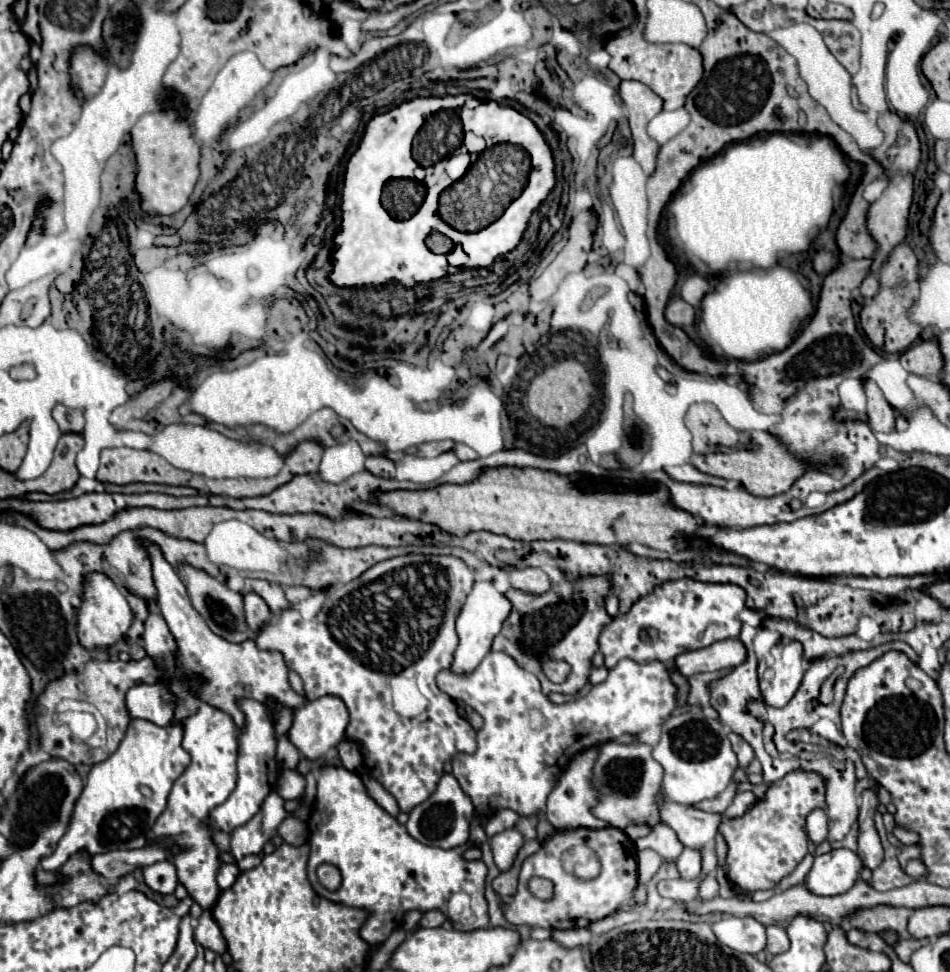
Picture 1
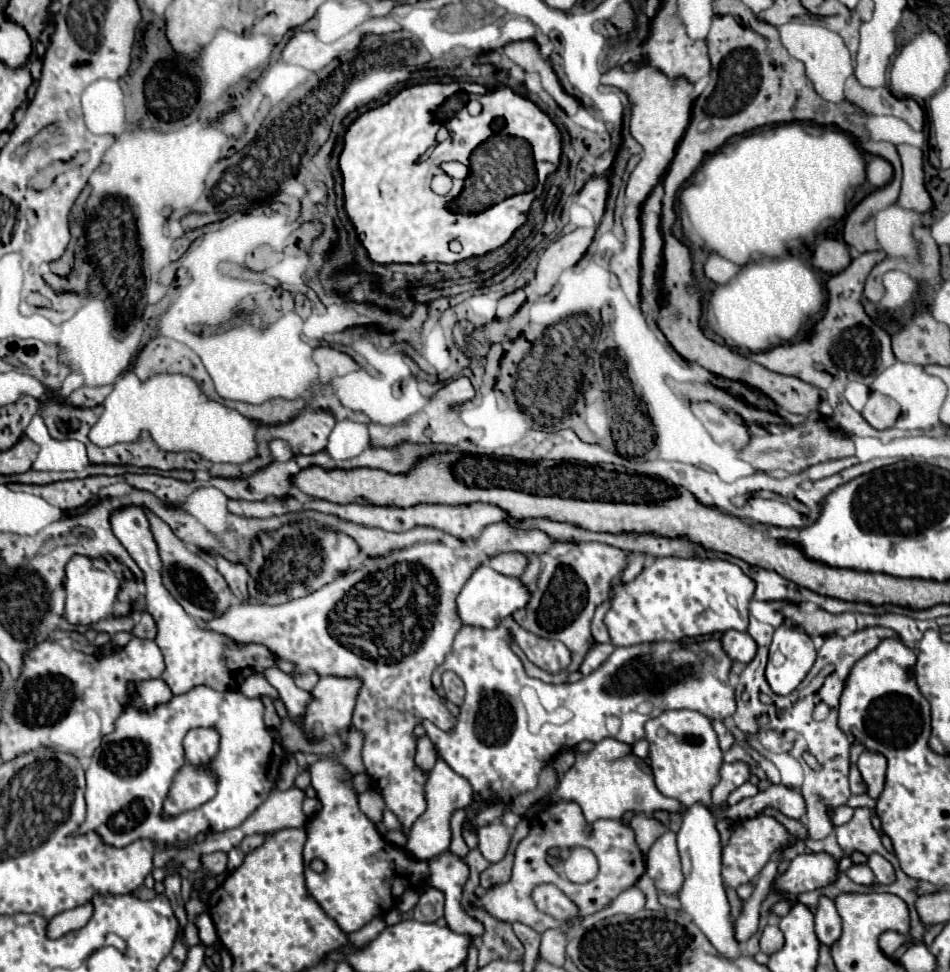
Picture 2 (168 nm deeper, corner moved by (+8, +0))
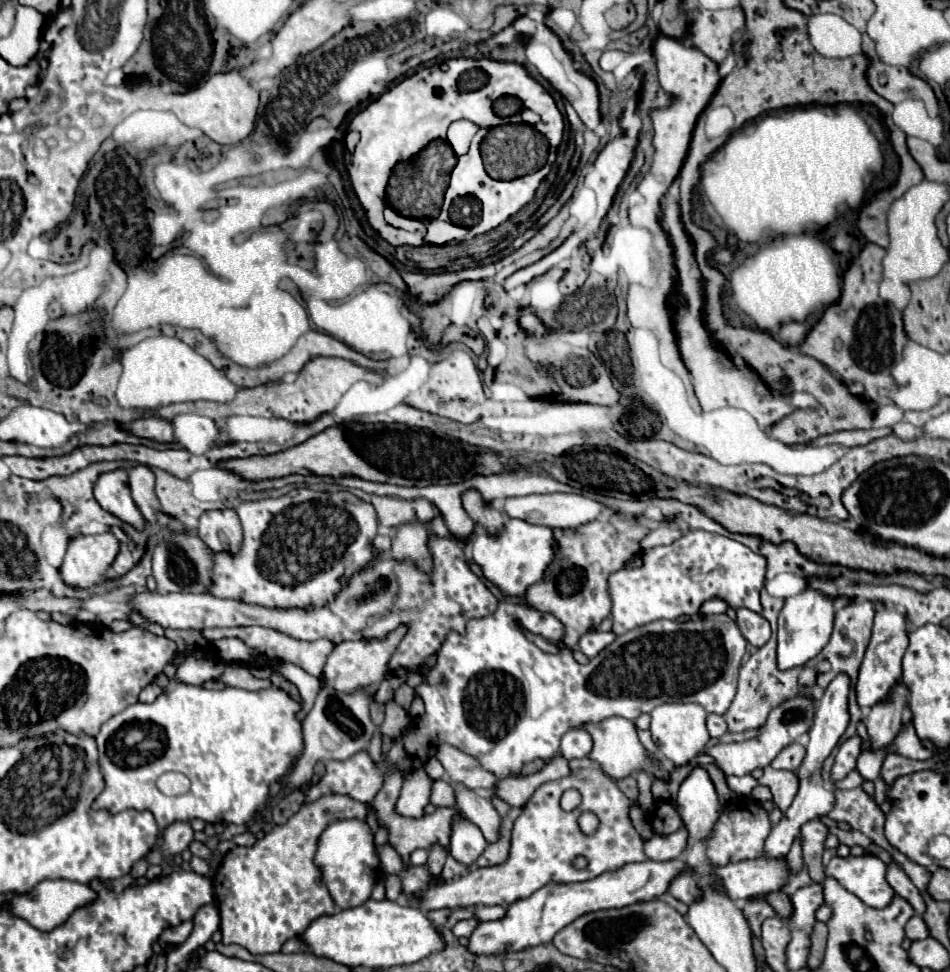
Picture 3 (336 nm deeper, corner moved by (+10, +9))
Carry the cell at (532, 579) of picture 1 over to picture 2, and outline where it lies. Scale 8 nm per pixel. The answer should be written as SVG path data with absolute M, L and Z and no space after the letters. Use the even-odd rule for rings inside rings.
M504 552L504 554L498 554L494 558L488 560L488 564L498 570L500 574L506 574L506 576L522 576L524 568L528 566L528 560L524 554L520 552Z

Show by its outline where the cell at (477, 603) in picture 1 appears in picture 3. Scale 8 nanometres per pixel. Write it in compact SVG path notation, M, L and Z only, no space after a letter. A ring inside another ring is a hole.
M508 519L500 537L482 533L472 547L472 561L480 567L482 577L500 589L502 595L520 597L532 583L542 579L544 567L548 567L554 555L554 537L552 529L548 527L536 527L520 519Z

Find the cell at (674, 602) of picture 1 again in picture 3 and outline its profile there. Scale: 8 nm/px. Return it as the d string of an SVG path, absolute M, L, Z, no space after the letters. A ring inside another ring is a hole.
M686 531L680 539L676 539L672 545L666 547L654 547L642 553L642 565L636 569L620 569L608 577L608 595L612 601L612 633L624 635L626 631L632 631L636 627L648 625L652 621L660 619L680 619L684 615L698 615L704 601L710 599L722 599L732 609L750 609L754 613L760 613L760 589L764 587L764 557L750 551L742 543L708 533L708 531Z

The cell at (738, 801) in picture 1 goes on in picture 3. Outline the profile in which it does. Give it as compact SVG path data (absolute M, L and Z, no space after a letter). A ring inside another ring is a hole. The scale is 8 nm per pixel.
M742 775L742 777L728 777L728 787L740 795L740 797L748 797L752 793L752 789L758 785L758 781L752 775Z

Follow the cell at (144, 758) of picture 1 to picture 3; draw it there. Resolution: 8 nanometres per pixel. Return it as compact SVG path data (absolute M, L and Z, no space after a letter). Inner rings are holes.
M174 683L170 685L166 691L162 691L162 695L156 697L154 703L134 703L128 705L124 711L112 715L100 729L100 733L96 735L96 745L98 745L98 763L100 763L100 771L104 777L104 789L100 791L100 795L94 799L92 809L106 809L108 813L116 815L120 811L126 809L136 809L136 811L150 811L156 817L156 823L160 827L160 831L164 831L168 825L172 825L174 821L186 821L190 823L192 819L202 819L208 823L236 823L242 825L246 821L250 821L254 817L254 813L258 809L266 807L266 799L268 799L268 787L270 783L282 779L290 767L294 765L294 761L302 755L304 743L302 743L302 727L296 721L296 711L300 709L300 703L292 701L284 691L280 689L262 689L262 691L246 691L246 689L236 689L236 687L224 687L224 689L206 689L202 685L188 685L188 683ZM168 771L182 771L188 779L190 779L190 791L178 797L166 797L156 789L156 779Z

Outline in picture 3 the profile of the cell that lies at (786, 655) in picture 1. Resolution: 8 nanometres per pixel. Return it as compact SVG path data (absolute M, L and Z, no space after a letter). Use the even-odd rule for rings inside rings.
M804 589L796 597L786 599L778 617L778 669L788 671L814 659L822 651L824 643L828 643L828 635L832 633L832 619L832 599L818 591Z

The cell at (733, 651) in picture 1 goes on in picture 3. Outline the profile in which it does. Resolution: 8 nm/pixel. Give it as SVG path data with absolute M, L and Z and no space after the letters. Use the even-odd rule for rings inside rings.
M740 609L736 615L736 625L738 625L740 633L744 635L744 639L754 647L762 647L770 639L770 625L758 613Z

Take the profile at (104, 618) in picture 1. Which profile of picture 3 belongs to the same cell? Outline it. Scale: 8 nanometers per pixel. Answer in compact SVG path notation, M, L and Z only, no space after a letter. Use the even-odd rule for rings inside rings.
M114 533L78 535L68 543L64 565L60 567L62 579L68 587L90 589L104 581L106 571L120 551Z

